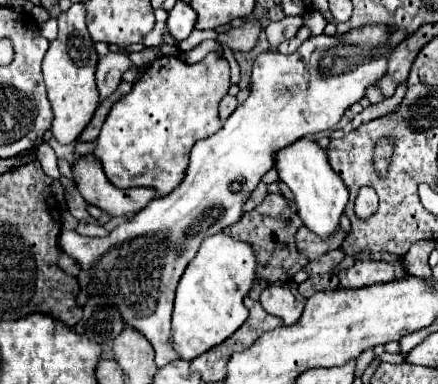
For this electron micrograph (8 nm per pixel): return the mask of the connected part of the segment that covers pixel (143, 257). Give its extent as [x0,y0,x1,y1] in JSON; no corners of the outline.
[61,25,393,367]

